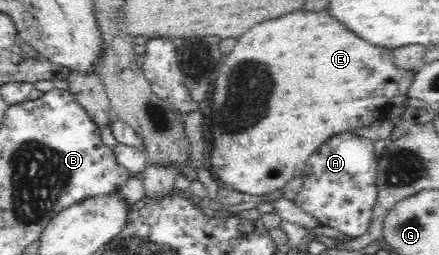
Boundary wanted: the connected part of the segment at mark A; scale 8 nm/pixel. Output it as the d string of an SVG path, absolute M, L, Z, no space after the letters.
M351 131L332 136L308 158L303 183L293 201L321 226L330 226L354 238L362 236L369 229L377 201L377 162L374 144L369 138Z

